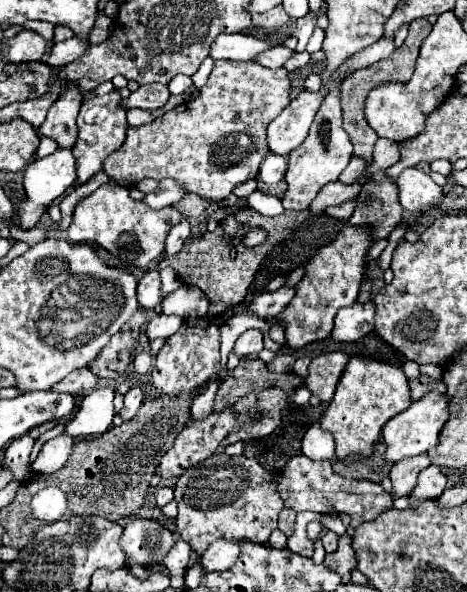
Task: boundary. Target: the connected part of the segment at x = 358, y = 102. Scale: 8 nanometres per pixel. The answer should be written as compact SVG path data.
M418 18L410 24L408 28L408 38L404 40L402 48L398 52L394 52L390 58L376 62L374 66L368 66L364 70L358 70L350 76L346 76L346 80L340 86L340 100L342 100L342 114L344 114L344 130L350 134L350 140L354 144L354 156L360 156L366 160L368 166L372 166L372 150L374 150L374 142L378 140L378 134L370 128L366 116L364 116L364 102L366 102L366 94L370 90L374 90L380 84L404 84L412 78L414 74L414 64L420 52L420 44L422 40L430 34L432 24L426 18Z

